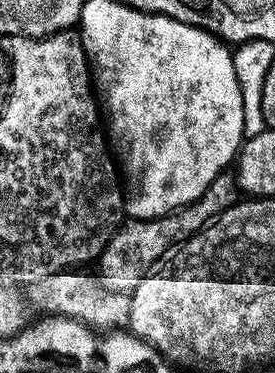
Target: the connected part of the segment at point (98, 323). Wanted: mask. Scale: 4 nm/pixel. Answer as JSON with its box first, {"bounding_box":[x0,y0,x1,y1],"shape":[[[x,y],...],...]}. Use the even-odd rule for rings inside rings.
{"bounding_box":[28,272,130,333],"shape":[[[63,272],[60,274],[49,274],[44,280],[29,283],[28,302],[31,307],[39,306],[42,312],[57,313],[59,315],[79,319],[90,329],[95,329],[101,333],[116,332],[127,327],[130,321],[130,299],[126,294],[116,294],[112,290],[104,290],[93,277],[82,272]]]}

